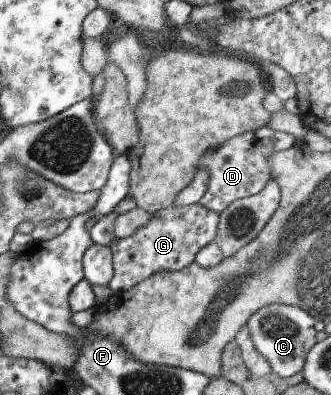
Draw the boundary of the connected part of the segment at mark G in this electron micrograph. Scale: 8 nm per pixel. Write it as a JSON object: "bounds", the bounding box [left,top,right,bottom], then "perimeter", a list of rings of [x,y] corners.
{"bounds":[110,203,219,295],"perimeter":[[[200,203],[183,207],[171,205],[159,210],[146,226],[129,237],[116,239],[111,245],[115,258],[115,278],[110,284],[111,289],[118,295],[134,290],[138,284],[158,272],[191,267],[198,252],[208,246],[218,234],[219,219],[219,213],[204,208]]]}

